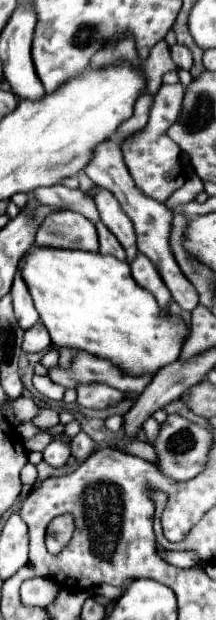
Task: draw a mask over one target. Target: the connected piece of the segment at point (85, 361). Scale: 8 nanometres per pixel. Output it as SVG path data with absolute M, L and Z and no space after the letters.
M78 352L70 370L62 370L60 366L56 366L56 368L48 370L48 376L64 388L76 388L76 384L80 384L80 382L82 384L104 382L122 392L136 392L136 394L142 394L144 388L152 382L150 374L128 376L118 366L114 366L110 360L106 360L106 358L102 360L88 352Z

